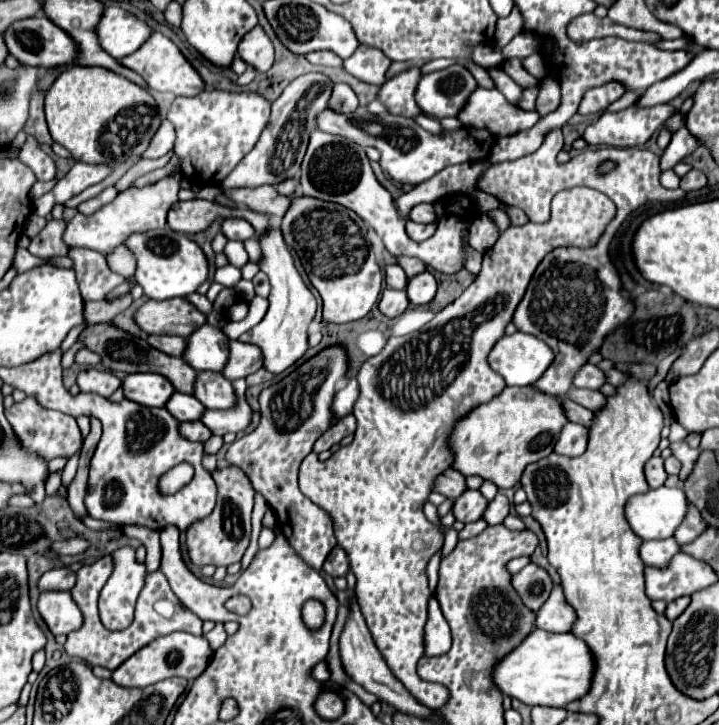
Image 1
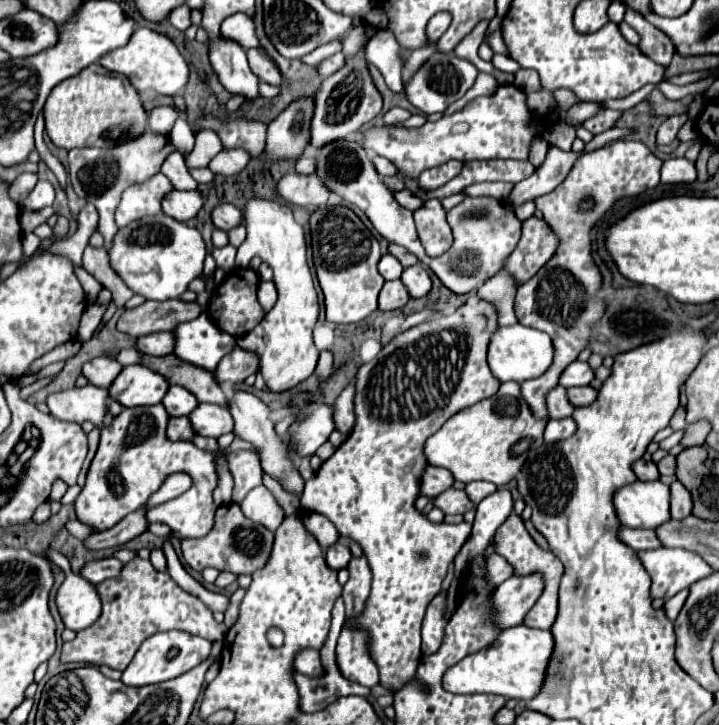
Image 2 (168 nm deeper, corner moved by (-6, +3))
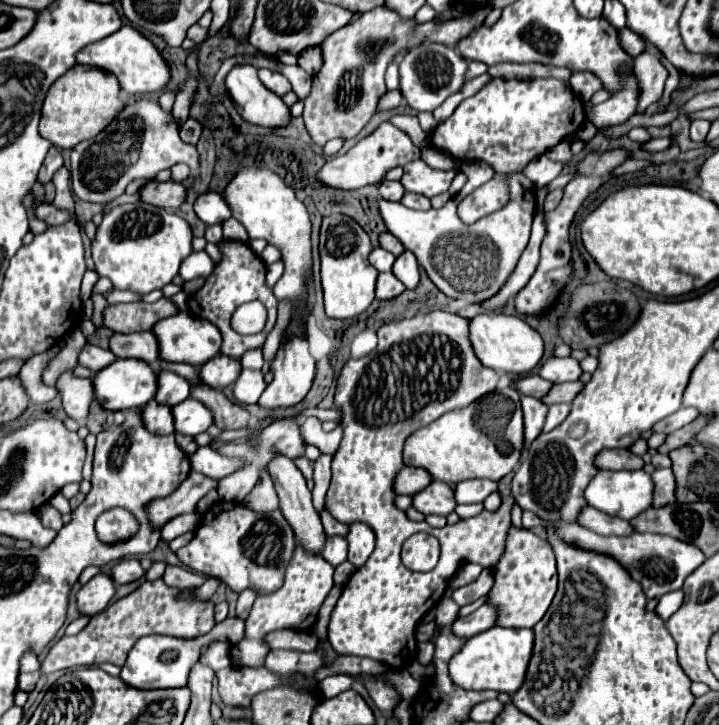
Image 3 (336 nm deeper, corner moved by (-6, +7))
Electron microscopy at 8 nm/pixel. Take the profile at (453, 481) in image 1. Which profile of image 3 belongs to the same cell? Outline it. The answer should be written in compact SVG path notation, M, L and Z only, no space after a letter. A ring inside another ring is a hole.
M405 466L395 478L395 492L413 496L415 492L419 492L419 488L427 488L431 484L431 480L433 478L423 468Z

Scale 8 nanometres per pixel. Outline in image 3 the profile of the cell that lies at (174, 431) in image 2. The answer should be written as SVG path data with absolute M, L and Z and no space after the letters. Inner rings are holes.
M151 400L149 404L143 406L143 420L149 432L153 434L175 434L175 426L173 426L173 416L171 416L171 408L169 406L161 406L155 400Z

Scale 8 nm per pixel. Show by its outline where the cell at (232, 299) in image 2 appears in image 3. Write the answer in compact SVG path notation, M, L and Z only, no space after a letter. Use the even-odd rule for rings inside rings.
M223 240L217 244L221 248L221 262L215 266L213 274L205 280L205 286L195 292L191 298L189 298L189 310L193 316L199 316L199 318L205 318L209 322L213 322L221 334L223 334L223 344L221 344L221 354L227 354L227 356L235 356L235 358L241 358L245 350L249 348L259 348L263 346L267 334L273 330L275 326L275 320L277 320L277 300L273 296L273 292L265 286L265 264L259 256L253 254L253 250L243 244L243 242L229 242L229 240ZM251 300L261 300L263 306L267 308L269 316L267 316L267 324L265 328L259 332L259 334L253 334L253 336L241 336L237 334L235 330L231 330L229 326L229 320L231 320L231 314L237 306L245 304L245 302L251 302Z

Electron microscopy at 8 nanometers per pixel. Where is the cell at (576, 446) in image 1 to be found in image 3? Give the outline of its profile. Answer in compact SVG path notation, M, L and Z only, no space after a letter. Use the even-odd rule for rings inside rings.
M553 404L549 406L549 414L547 414L547 420L545 420L545 426L543 426L543 432L551 432L553 428L557 428L569 414L569 404Z

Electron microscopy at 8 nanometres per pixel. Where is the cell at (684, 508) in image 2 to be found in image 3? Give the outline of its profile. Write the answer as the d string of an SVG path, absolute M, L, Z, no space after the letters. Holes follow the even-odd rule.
M661 468L653 472L653 482L655 482L655 496L653 496L653 506L661 508L667 504L675 504L675 476L671 472L671 468Z

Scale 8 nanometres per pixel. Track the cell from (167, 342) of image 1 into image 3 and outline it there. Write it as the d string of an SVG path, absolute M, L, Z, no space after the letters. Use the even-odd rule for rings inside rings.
M153 332L113 334L111 352L115 352L115 356L121 356L121 358L137 358L151 364L159 358L159 342Z

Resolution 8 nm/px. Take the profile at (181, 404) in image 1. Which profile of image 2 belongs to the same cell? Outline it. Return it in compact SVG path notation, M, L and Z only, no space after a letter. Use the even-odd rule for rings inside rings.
M169 386L169 390L167 390L167 394L165 394L161 404L165 406L169 416L187 416L187 414L191 414L191 410L195 410L195 406L199 402L185 388Z

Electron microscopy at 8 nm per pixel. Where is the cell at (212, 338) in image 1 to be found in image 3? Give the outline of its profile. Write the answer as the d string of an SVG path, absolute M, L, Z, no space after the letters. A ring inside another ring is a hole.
M179 312L171 318L165 318L153 326L155 336L159 338L159 354L167 362L185 362L195 368L201 368L207 360L219 354L221 348L221 332L209 320L193 318L189 312Z

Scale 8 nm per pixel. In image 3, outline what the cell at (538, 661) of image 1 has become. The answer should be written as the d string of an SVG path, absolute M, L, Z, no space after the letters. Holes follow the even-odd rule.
M497 628L485 630L465 642L449 660L449 674L455 686L465 690L497 690L515 694L525 682L527 666L533 654L535 634L531 628Z

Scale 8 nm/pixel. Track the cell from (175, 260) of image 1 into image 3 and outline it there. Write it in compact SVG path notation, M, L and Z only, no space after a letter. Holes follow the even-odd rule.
M147 202L123 204L103 216L91 248L99 276L107 276L117 290L131 290L143 296L173 282L181 262L193 252L193 232L175 212Z

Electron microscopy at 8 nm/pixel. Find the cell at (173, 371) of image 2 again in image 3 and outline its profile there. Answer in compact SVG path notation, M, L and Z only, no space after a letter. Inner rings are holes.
M201 380L197 386L191 386L191 396L213 410L215 426L219 426L221 430L245 428L249 422L249 412L243 406L231 402L221 390L215 390Z

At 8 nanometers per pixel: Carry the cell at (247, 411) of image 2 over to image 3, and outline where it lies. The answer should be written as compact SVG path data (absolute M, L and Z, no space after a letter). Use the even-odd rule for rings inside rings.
M275 454L273 460L267 464L267 470L269 470L269 474L275 482L275 490L279 494L279 510L287 518L287 522L291 524L299 544L303 544L303 548L307 548L309 552L321 552L321 548L325 544L323 526L321 526L319 514L315 512L315 508L311 504L311 490L307 488L301 470L295 466L293 460L285 458L283 454Z

